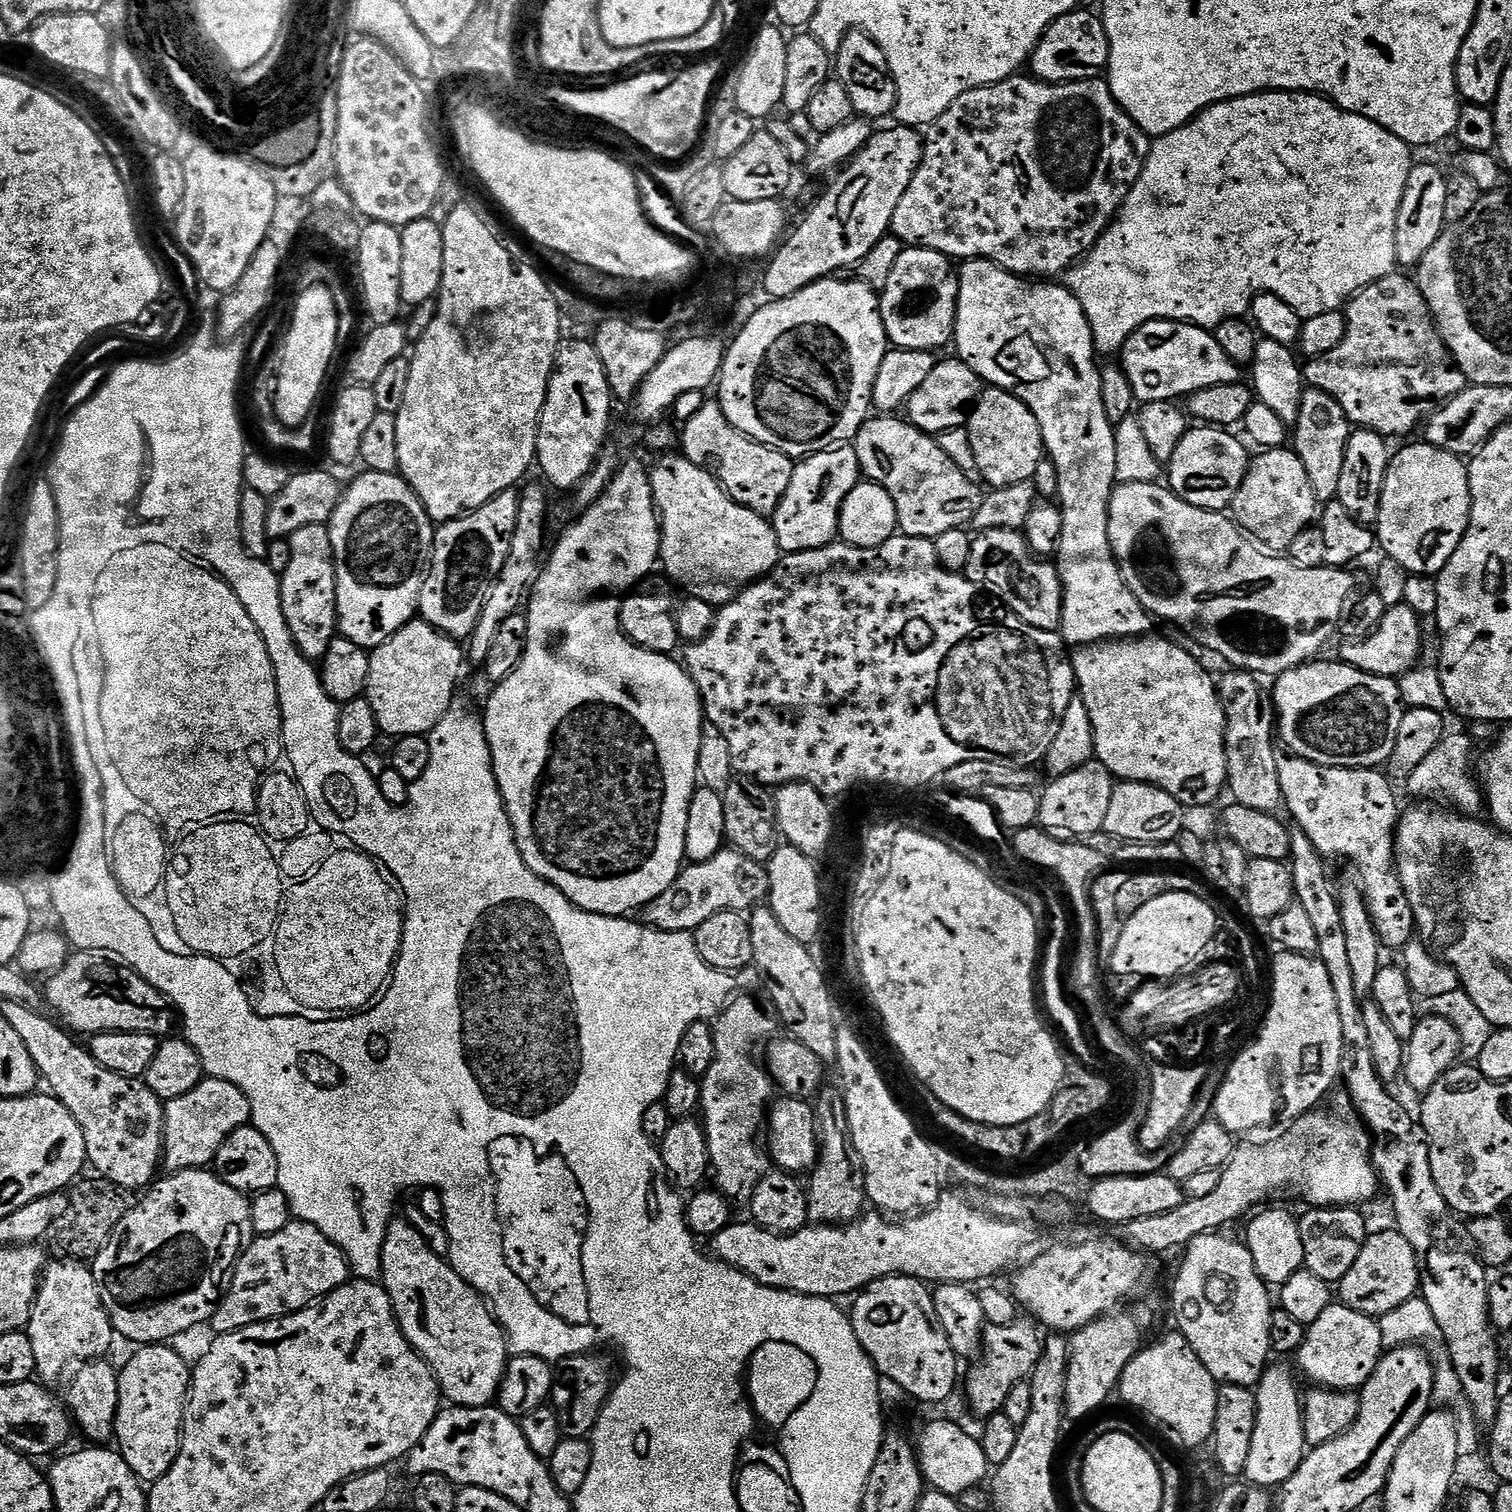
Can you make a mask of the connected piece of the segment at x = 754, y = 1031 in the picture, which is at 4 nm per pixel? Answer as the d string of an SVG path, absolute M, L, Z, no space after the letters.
M752 994L735 997L712 1024L714 1066L700 1080L700 1107L706 1142L710 1176L717 1192L729 1201L751 1201L758 1182L770 1171L770 1156L761 1139L766 1109L773 1103L774 1085L767 1067L752 1057L752 1044L763 1045L777 1035L778 1020L763 1008Z

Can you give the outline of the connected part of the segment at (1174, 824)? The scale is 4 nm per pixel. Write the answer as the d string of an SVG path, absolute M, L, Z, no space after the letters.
M1129 780L1113 787L1103 831L1130 844L1161 844L1167 840L1176 840L1185 831L1184 815L1184 805L1166 794L1166 790L1155 788L1153 784L1139 784Z

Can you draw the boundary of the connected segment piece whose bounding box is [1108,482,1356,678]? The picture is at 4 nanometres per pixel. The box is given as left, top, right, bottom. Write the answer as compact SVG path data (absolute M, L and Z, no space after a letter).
M1146 482L1117 483L1116 487L1112 489L1112 501L1108 511L1108 537L1112 543L1112 554L1120 565L1120 573L1124 576L1130 591L1136 595L1138 603L1144 607L1145 612L1153 617L1159 618L1161 616L1162 619L1169 620L1167 622L1169 625L1182 626L1188 635L1194 637L1198 642L1202 642L1202 646L1206 646L1212 652L1222 654L1222 658L1226 658L1226 662L1233 669L1259 674L1261 677L1275 678L1281 676L1283 672L1289 672L1298 666L1315 661L1323 653L1320 651L1323 650L1324 643L1328 640L1327 634L1320 631L1327 624L1338 623L1340 615L1342 615L1342 620L1350 601L1353 599L1352 587L1355 586L1356 580L1351 576L1351 571L1327 566L1314 570L1302 570L1298 566L1294 566L1292 561L1283 555L1269 554L1263 547L1253 543L1235 519L1229 518L1223 512L1211 512L1210 510L1202 510L1198 506L1190 506L1190 502L1178 498L1172 493L1171 488L1160 482L1150 484Z

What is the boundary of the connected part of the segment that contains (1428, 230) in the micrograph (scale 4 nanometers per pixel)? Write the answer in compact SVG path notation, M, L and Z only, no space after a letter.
M1413 163L1406 190L1402 194L1402 206L1398 206L1398 222L1394 230L1396 263L1401 269L1412 270L1420 265L1430 246L1434 246L1434 242L1438 242L1438 238L1444 233L1447 185L1448 176L1440 173L1434 165Z

